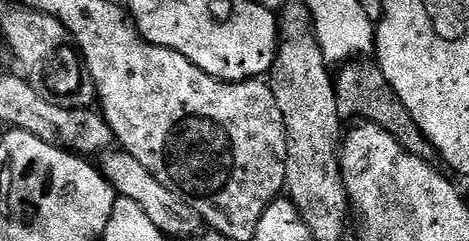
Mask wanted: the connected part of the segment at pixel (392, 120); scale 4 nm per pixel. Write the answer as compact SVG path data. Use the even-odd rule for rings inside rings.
M371 61L348 62L342 68L344 71L340 75L338 72L335 79L335 96L337 97L337 109L339 110L340 119L344 121L355 119L351 121L362 121L377 125L391 134L411 155L415 155L419 159L430 160L431 155L433 155L430 141L423 136L421 129L413 121L409 109L405 109L401 97L397 97L393 85L389 85L383 70L374 62L367 62Z

